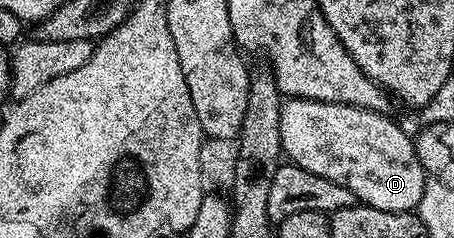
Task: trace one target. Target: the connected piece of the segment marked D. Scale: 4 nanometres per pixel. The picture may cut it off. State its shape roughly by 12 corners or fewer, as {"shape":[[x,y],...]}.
{"shape":[[287,98],[282,150],[359,204],[413,212],[428,176],[380,111]]}

